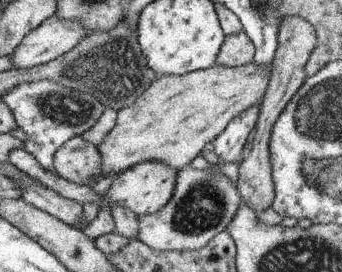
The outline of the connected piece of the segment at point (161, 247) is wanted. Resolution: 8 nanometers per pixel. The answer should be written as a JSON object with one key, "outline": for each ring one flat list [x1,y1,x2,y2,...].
{"outline":[[218,165,203,170,185,166,176,174,173,198,161,211,138,216,138,240,158,252,196,250,206,246,216,234,226,231,238,212,241,196,232,180]]}

